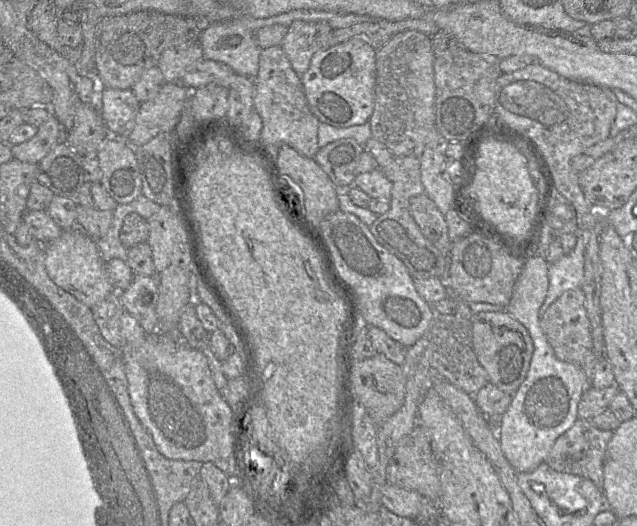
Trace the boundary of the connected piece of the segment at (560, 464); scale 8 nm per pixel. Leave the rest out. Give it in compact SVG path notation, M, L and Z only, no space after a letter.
M578 418L572 427L556 439L545 459L545 463L557 472L589 479L603 491L605 453L607 444L612 436L613 431L600 430L595 427L590 420Z

